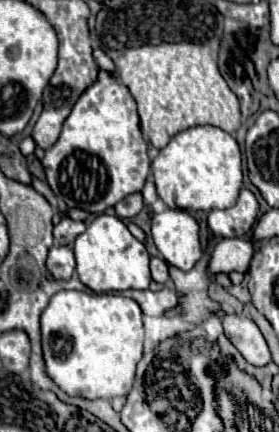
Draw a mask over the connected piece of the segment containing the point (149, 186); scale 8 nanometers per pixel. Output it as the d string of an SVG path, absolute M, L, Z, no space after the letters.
M148 177L146 185L144 185L144 189L142 189L142 199L144 199L144 205L146 205L146 207L148 207L148 205L152 205L152 203L158 199L158 195L156 195L156 187L154 187L152 177Z

